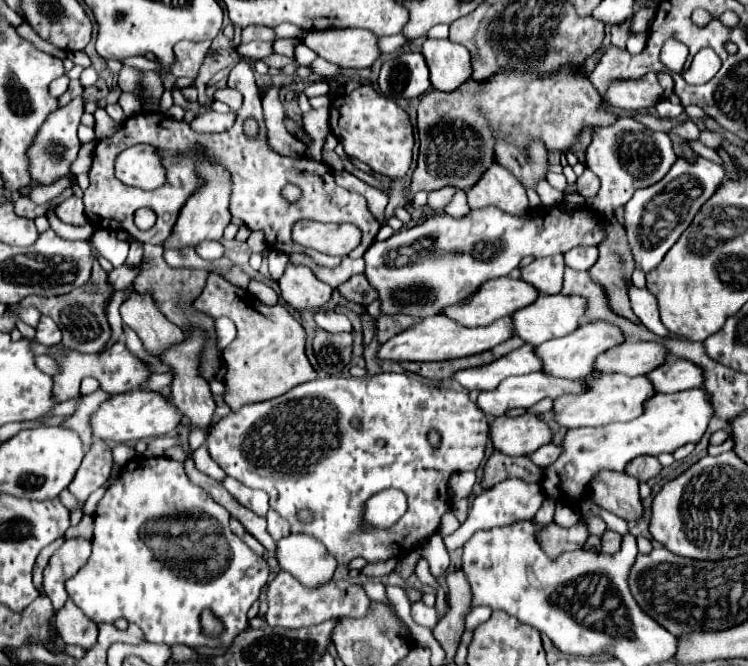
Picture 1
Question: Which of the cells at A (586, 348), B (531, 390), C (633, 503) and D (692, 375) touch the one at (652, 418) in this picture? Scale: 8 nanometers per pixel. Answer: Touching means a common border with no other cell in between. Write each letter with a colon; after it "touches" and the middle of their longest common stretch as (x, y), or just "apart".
A: apart
B: apart
C: touches (599, 473)
D: touches (679, 390)

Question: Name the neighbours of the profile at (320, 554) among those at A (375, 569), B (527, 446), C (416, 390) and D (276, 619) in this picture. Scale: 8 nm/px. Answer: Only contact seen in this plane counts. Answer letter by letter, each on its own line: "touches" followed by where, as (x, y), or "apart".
A: apart
B: apart
C: touches (320, 542)
D: touches (302, 583)

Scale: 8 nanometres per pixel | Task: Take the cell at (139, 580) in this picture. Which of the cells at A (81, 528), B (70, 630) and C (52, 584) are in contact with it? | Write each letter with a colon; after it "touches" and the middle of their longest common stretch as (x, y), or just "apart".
A: touches (93, 527)
B: touches (82, 610)
C: touches (79, 570)

